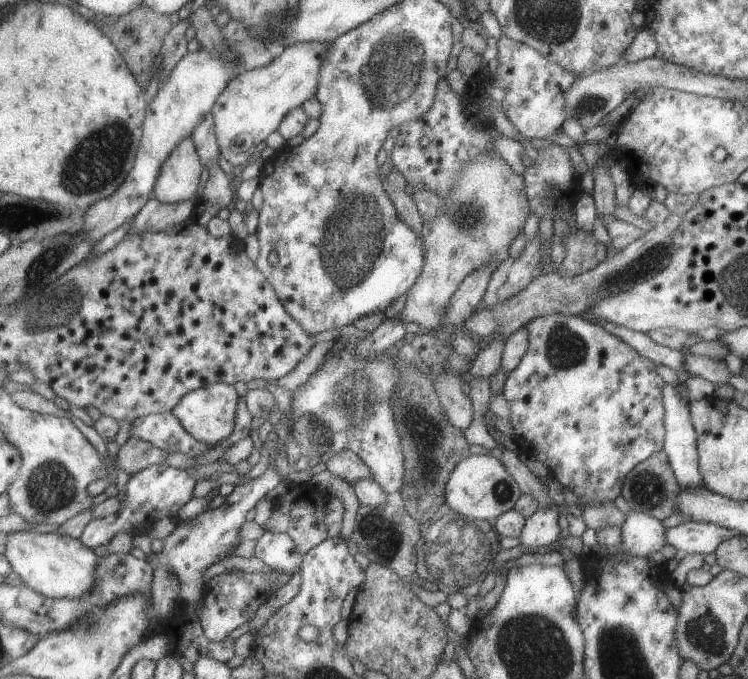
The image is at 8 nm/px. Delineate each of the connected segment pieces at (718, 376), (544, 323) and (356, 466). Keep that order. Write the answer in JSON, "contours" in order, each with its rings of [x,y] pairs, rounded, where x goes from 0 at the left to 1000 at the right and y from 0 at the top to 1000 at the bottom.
{"contours":[[[[920,518],[913,521],[913,542],[917,552],[934,554],[953,568],[975,566],[979,552],[968,532]]],[[[734,462],[733,465],[718,465],[711,474],[701,479],[705,489],[705,514],[694,536],[676,551],[675,564],[671,567],[670,582],[680,598],[680,622],[686,633],[687,649],[694,648],[694,654],[710,660],[711,682],[727,685],[739,695],[739,704],[747,710],[757,722],[763,722],[777,742],[803,742],[811,736],[820,738],[829,730],[832,711],[841,692],[845,692],[854,680],[864,677],[870,669],[886,661],[888,648],[888,599],[885,592],[886,560],[876,548],[876,536],[865,530],[849,513],[836,507],[833,501],[822,498],[814,492],[809,483],[790,477],[785,471],[778,471],[767,464]]],[[[469,663],[451,666],[436,683],[445,700],[468,711],[469,716],[483,704],[500,704],[493,686],[480,673],[480,669]]]]}

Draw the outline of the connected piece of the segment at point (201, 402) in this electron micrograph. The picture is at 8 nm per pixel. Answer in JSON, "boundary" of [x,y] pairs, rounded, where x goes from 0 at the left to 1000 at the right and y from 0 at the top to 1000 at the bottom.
{"boundary":[[[291,564],[253,577],[242,586],[241,595],[230,605],[255,642],[282,658],[290,657],[295,648],[303,648],[314,636],[314,604],[320,592],[317,571],[303,564]]]}

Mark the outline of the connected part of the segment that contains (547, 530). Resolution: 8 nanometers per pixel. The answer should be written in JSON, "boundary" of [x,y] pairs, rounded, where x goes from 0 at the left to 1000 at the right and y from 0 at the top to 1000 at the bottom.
{"boundary":[[[719,747],[710,760],[702,764],[697,786],[694,786],[694,803],[702,813],[723,804],[734,804],[747,792],[746,775],[747,754],[745,748]]]}

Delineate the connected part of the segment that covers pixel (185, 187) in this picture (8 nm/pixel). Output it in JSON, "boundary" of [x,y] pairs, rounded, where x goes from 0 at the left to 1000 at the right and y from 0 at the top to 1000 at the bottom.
{"boundary":[[[257,200],[245,203],[231,230],[223,233],[207,274],[206,290],[223,300],[250,297],[263,290],[269,256],[274,250]]]}

